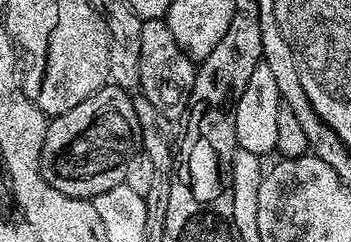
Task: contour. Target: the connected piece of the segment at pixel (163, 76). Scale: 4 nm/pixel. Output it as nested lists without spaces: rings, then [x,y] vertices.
[[[150,18],[141,24],[140,84],[139,93],[154,106],[160,114],[169,120],[183,115],[194,88],[197,67],[192,59],[178,48],[174,32],[170,32],[164,18]]]

